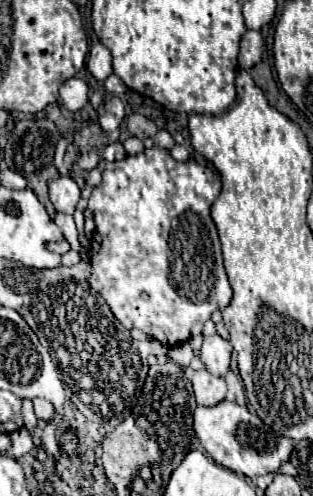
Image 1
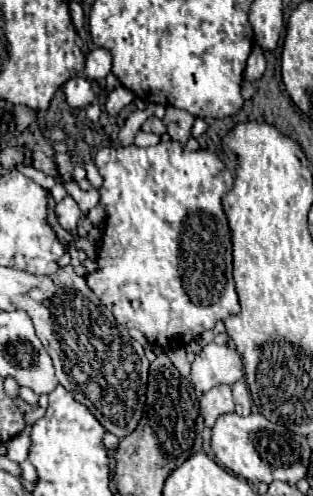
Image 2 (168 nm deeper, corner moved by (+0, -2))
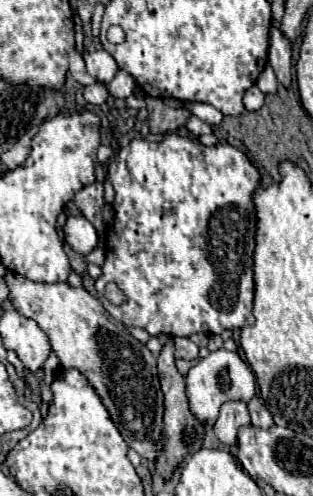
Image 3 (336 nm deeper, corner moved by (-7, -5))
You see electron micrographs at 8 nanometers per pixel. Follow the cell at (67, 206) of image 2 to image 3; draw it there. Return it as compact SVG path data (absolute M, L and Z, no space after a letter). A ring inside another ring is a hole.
M70 215L64 225L64 235L66 235L66 243L82 255L88 255L98 241L96 229L84 215Z

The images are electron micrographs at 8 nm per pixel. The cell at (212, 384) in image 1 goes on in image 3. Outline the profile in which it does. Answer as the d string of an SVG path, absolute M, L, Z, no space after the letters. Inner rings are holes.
M226 401L220 407L220 415L214 423L214 435L224 445L236 443L236 431L242 425L250 425L250 415L246 409L246 403L242 401Z

